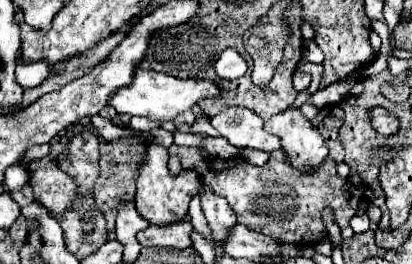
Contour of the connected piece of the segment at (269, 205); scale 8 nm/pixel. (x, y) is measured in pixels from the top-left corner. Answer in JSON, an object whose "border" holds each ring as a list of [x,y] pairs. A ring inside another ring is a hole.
{"border":[[[170,145],[170,155],[180,155],[184,159],[184,167],[188,171],[198,173],[198,177],[212,189],[212,193],[224,197],[232,211],[236,213],[236,223],[246,225],[250,231],[272,235],[276,239],[296,241],[300,247],[312,245],[324,239],[326,229],[320,219],[320,211],[326,205],[332,205],[336,211],[336,223],[340,227],[348,225],[350,217],[356,215],[360,205],[360,191],[352,187],[348,179],[340,179],[336,175],[336,163],[328,157],[324,167],[316,171],[316,175],[304,175],[294,167],[284,163],[284,153],[274,151],[266,165],[256,167],[246,163],[242,157],[236,159],[206,159],[194,147]],[[347,180],[347,181],[346,181]],[[338,191],[344,191],[344,209],[336,209],[340,203]]]}

